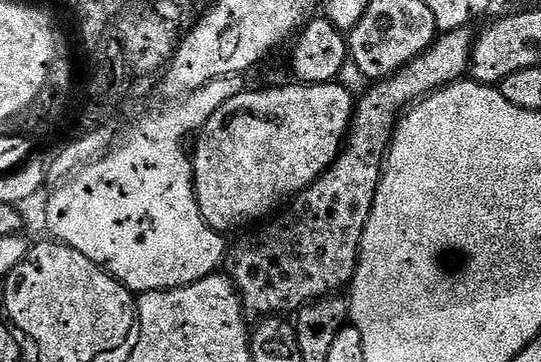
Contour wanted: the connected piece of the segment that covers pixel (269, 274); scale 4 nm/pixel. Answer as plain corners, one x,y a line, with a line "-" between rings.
466,27
463,29
457,29
455,31
451,31
450,33
441,33
438,36
437,40
433,42
431,48
425,52
423,55
416,57
413,62
411,62
407,67
403,67
400,69
395,76
386,77
385,80
376,82
372,86
373,90
370,91
369,94
366,95
365,98
358,100
356,102
355,108
353,110
353,120
348,128
348,136
344,140
343,148
339,153
338,157
335,159
334,163
309,189
305,192
298,194
293,200
288,202
287,210
289,209
289,213
285,213
282,215
278,221
276,219
270,220
268,223
270,225
262,224
260,228
261,230
258,233
253,233
250,237
245,237
241,242
238,243
237,246
230,248
228,250
227,256
223,262
224,268
227,270
227,276
230,281
233,282
233,288
237,290
240,298
242,306
250,314
258,313
261,316
261,319
265,319
265,316
268,313
289,313
292,314
294,311
314,302
320,301
322,299
328,298
329,293
333,293
336,291
340,285
348,286
350,282
353,280
353,273
357,270
357,254
361,247
361,236
363,235
363,231
365,230
365,224
367,223
367,219
369,218
369,212
371,211
371,207
373,206
373,200
375,199
375,195
377,194
377,185
381,181
381,170
383,168
383,158
389,152
389,143
393,139
393,131
399,120
399,114
406,107
412,106
414,103
426,98
431,93
438,92
440,90
445,89
447,86
453,84
454,81
462,80
466,76
467,70
471,65
471,50
473,48
473,43
475,40
475,33
472,33
473,29

